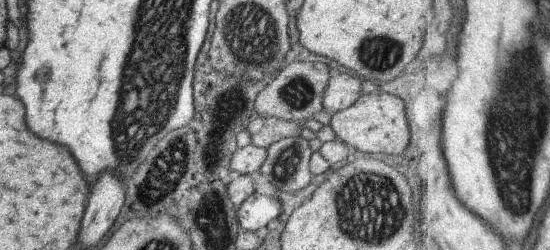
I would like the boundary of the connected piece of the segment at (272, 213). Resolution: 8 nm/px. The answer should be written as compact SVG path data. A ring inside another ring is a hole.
M257 192L251 193L236 208L236 219L241 231L254 232L263 228L273 218L277 219L281 213L279 200L269 198Z

